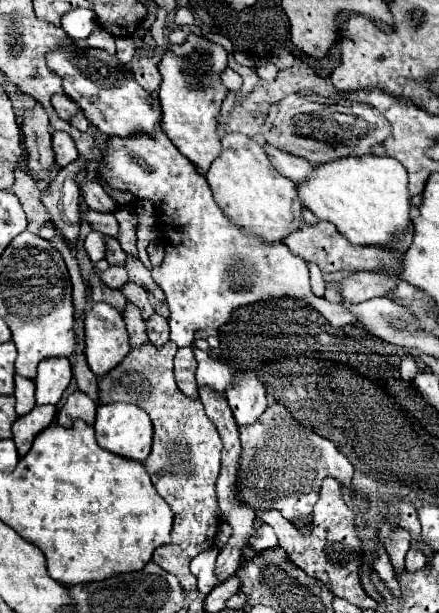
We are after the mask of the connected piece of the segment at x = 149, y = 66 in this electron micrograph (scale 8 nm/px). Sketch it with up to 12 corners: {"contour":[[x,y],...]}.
{"contour":[[135,57],[131,71],[149,93],[157,93],[161,75],[149,57]]}

